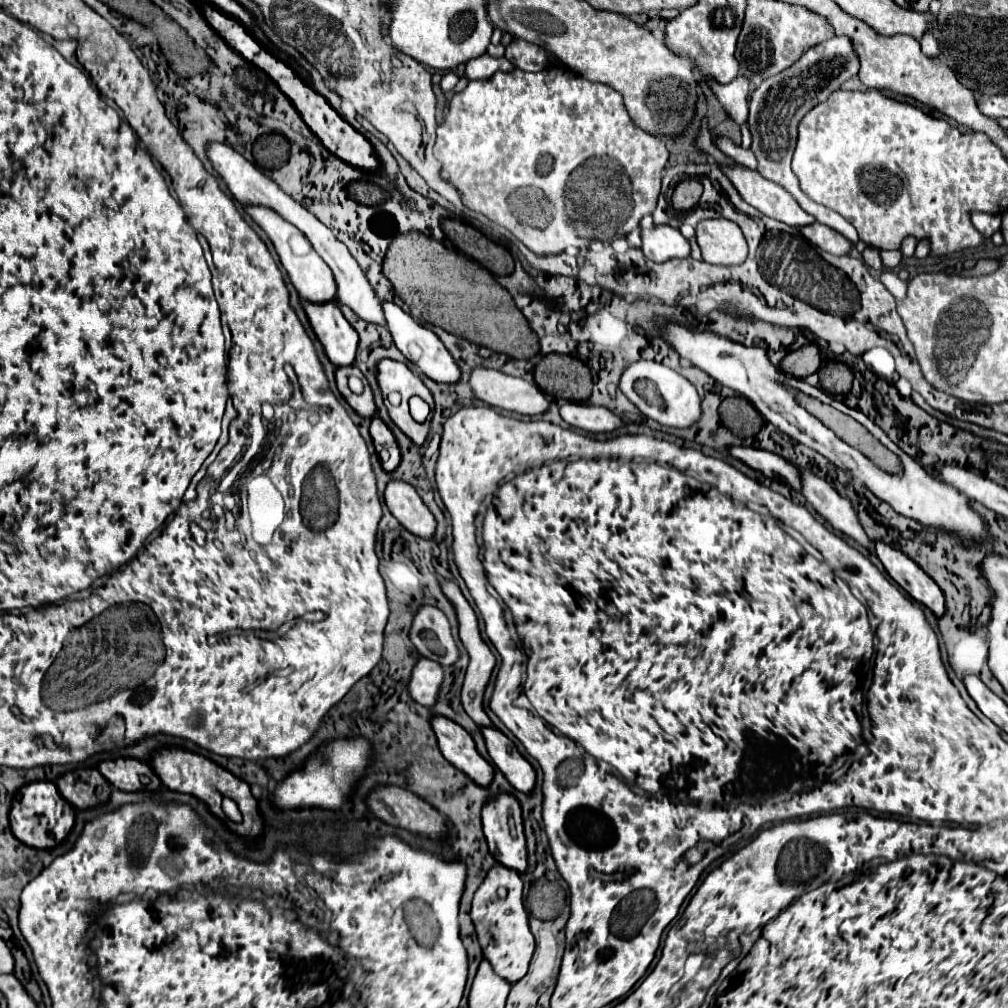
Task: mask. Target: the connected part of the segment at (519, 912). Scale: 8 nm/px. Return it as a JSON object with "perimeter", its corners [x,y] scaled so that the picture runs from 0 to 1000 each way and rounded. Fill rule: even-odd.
{"perimeter":[[[491,857],[485,863],[483,871],[469,889],[467,911],[473,925],[473,933],[479,942],[479,950],[485,952],[489,964],[501,970],[505,976],[511,976],[523,966],[523,958],[529,946],[529,927],[525,923],[525,909],[519,901],[519,873],[513,865],[501,863],[497,857]]]}

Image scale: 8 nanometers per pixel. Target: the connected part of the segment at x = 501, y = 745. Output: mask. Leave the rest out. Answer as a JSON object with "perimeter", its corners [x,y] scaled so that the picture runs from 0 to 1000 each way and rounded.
{"perimeter":[[[479,722],[479,730],[483,736],[483,744],[491,760],[501,768],[509,782],[519,788],[527,788],[531,782],[531,762],[519,752],[513,740],[495,724]]]}

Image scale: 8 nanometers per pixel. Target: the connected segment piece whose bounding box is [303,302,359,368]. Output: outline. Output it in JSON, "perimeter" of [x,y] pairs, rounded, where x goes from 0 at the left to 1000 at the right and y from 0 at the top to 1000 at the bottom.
{"perimeter":[[[301,300],[301,304],[324,355],[336,365],[348,363],[352,359],[356,335],[350,323],[338,312],[336,304],[330,304],[330,300],[322,304],[307,304],[307,300]]]}

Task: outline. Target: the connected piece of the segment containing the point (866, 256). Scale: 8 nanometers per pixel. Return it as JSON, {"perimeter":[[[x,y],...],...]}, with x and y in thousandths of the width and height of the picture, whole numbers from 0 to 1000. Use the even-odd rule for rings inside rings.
{"perimeter":[[[861,245],[855,250],[856,257],[858,261],[868,268],[876,265],[874,260],[874,255],[872,254],[873,248],[870,246]]]}

